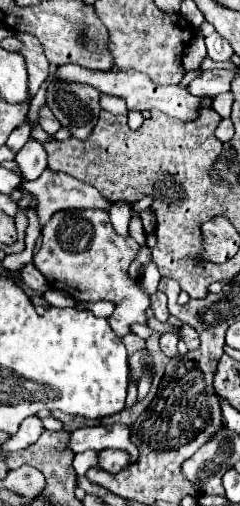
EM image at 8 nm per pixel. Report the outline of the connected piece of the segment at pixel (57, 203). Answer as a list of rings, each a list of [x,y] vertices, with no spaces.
[[[48,169],[34,181],[21,179],[21,186],[32,193],[38,201],[40,225],[46,225],[50,217],[58,211],[68,209],[102,209],[110,211],[110,201],[106,201],[94,187],[66,177],[64,173],[50,173]]]

